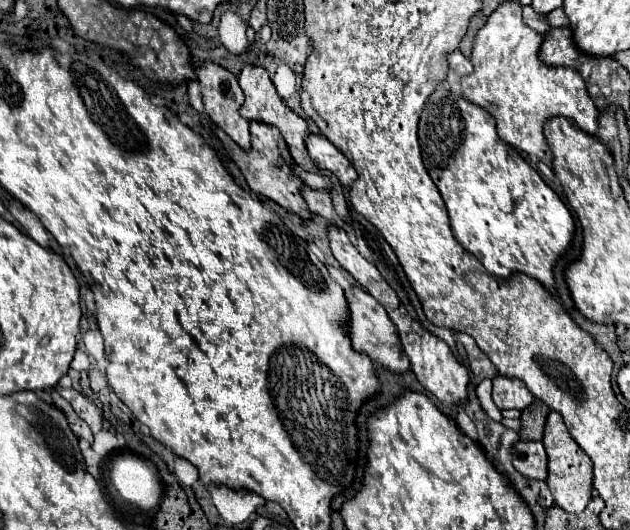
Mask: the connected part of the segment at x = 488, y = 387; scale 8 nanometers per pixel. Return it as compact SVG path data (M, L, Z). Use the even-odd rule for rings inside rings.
M484 379L476 388L477 396L480 400L480 403L488 414L496 422L502 422L503 416L501 411L497 409L493 403L491 393L492 393L492 381L490 379Z

